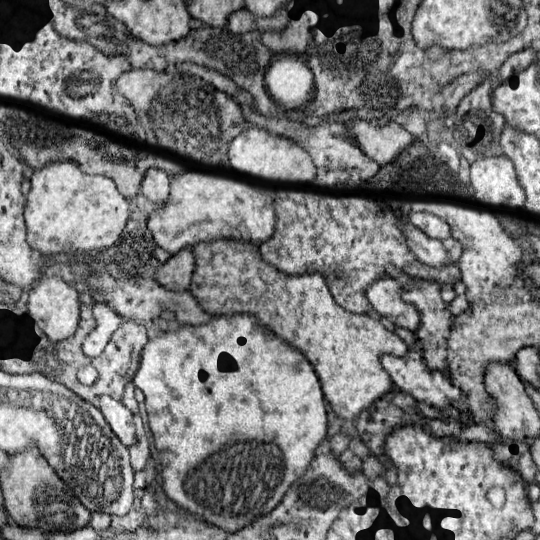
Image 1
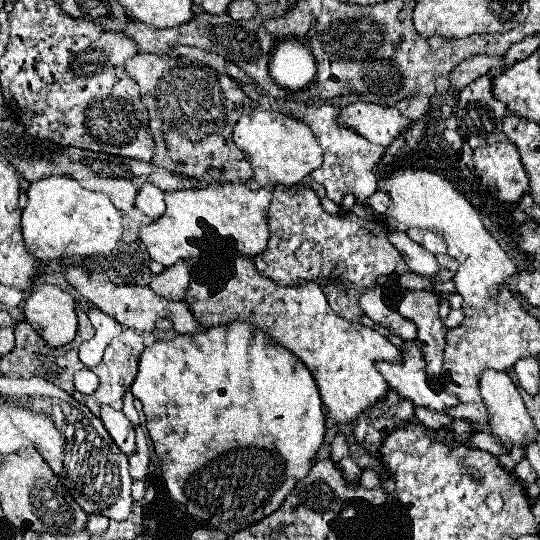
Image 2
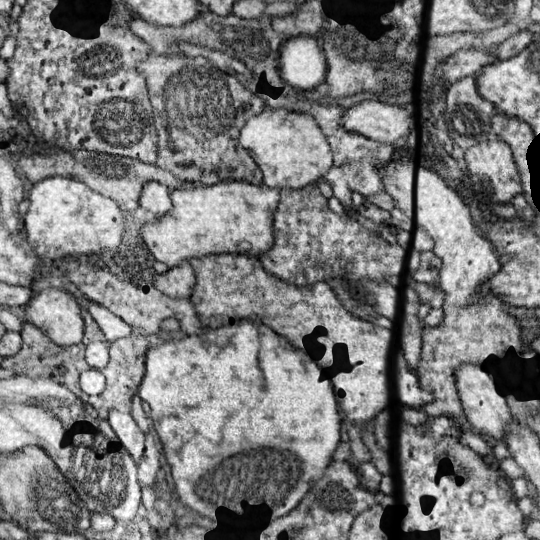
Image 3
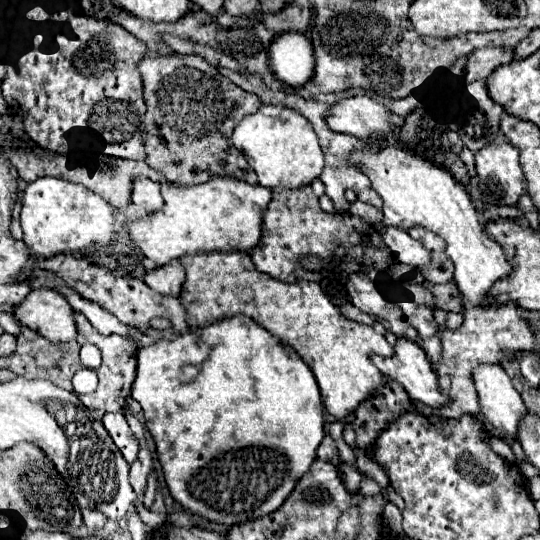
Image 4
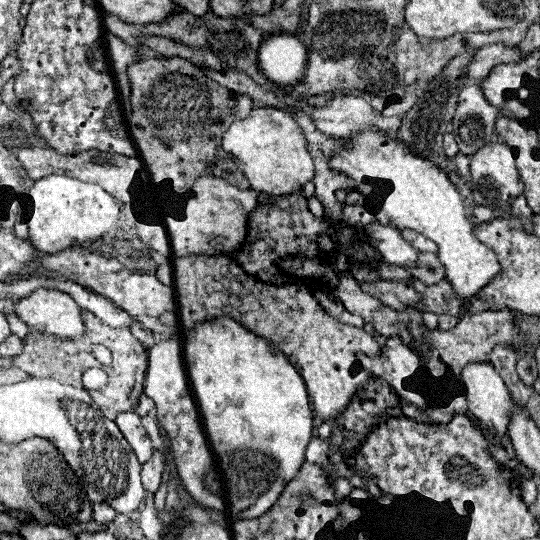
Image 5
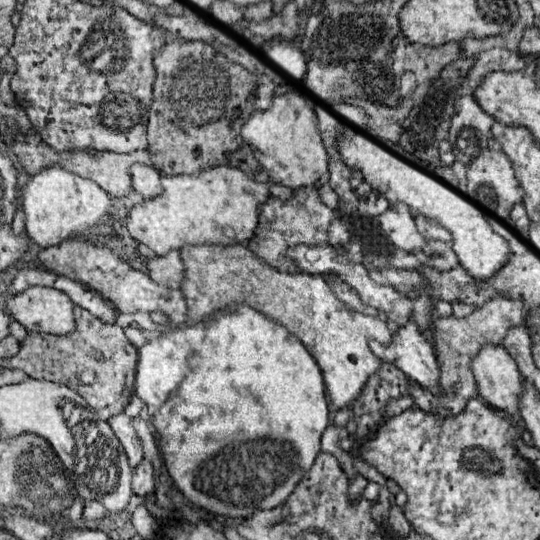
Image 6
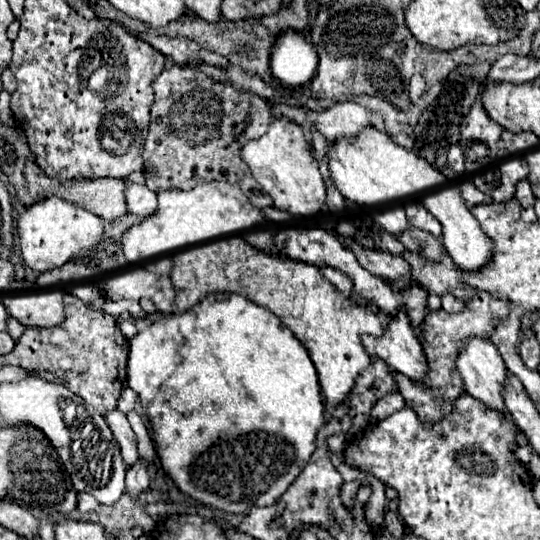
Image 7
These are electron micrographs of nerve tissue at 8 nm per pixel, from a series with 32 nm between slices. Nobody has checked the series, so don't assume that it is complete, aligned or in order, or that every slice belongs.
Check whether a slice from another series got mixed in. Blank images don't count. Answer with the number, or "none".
none

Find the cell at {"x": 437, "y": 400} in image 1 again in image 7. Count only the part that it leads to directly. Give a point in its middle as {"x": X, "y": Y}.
{"x": 399, "y": 348}

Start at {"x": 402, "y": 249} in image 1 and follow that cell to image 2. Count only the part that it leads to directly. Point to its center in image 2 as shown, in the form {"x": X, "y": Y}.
{"x": 307, "y": 245}

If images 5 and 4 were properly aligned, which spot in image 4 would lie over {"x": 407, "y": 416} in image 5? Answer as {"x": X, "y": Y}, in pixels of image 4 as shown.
{"x": 417, "y": 413}

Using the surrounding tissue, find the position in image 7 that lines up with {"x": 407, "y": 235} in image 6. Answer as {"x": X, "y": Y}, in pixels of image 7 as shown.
{"x": 396, "y": 221}

